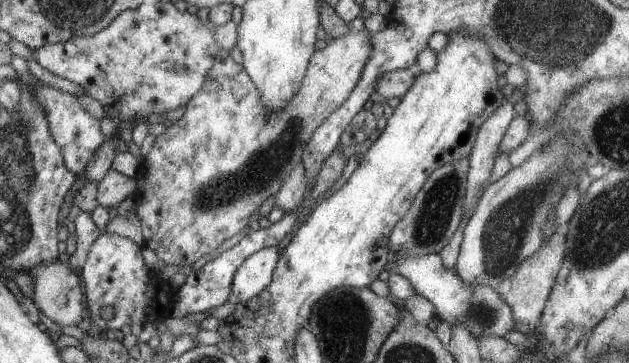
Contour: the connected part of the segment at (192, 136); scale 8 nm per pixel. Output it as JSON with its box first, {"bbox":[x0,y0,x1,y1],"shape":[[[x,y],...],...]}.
{"bbox":[136,29,371,267],"shape":[[[366,29],[358,31],[352,30],[341,38],[332,39],[331,43],[326,44],[324,49],[316,50],[309,61],[307,73],[304,76],[300,89],[287,103],[287,106],[277,114],[268,114],[269,111],[265,110],[265,107],[261,104],[260,92],[253,84],[243,64],[236,63],[230,56],[228,50],[220,48],[215,59],[215,64],[210,68],[210,71],[207,71],[204,85],[202,85],[200,91],[195,93],[194,97],[188,101],[184,115],[167,127],[164,133],[156,136],[153,147],[142,161],[140,171],[138,171],[138,177],[144,177],[144,191],[140,191],[140,195],[138,195],[138,199],[136,199],[136,213],[140,219],[143,239],[147,247],[152,249],[159,259],[165,261],[166,264],[179,265],[180,267],[184,267],[185,265],[197,266],[202,263],[206,257],[212,255],[223,241],[230,239],[230,237],[236,235],[241,229],[249,225],[250,217],[256,213],[256,210],[259,209],[261,204],[264,203],[268,197],[275,196],[280,191],[284,181],[287,180],[290,172],[297,164],[302,164],[305,152],[304,144],[308,143],[314,130],[318,129],[320,125],[322,125],[322,122],[326,121],[326,118],[348,99],[348,96],[356,87],[364,64],[371,54],[371,38],[369,35],[370,33]]]}

